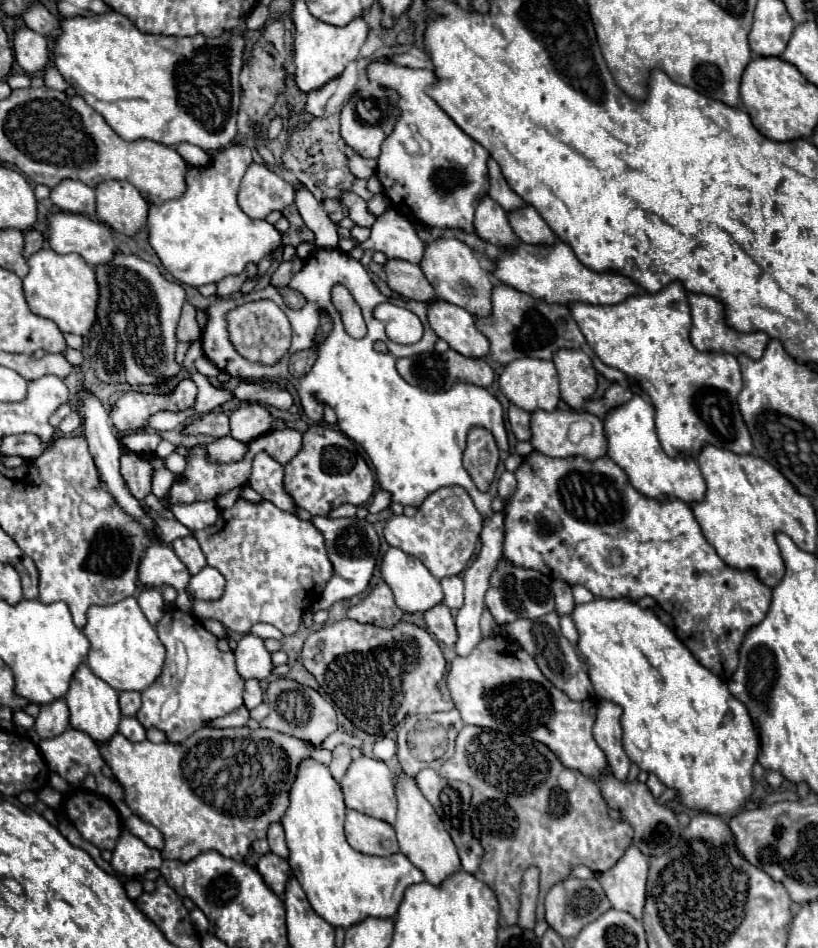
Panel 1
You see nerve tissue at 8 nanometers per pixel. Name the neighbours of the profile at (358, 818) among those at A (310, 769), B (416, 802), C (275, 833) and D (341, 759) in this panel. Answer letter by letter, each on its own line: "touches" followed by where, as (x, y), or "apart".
A: touches (358, 850)
B: touches (396, 838)
C: apart
D: apart

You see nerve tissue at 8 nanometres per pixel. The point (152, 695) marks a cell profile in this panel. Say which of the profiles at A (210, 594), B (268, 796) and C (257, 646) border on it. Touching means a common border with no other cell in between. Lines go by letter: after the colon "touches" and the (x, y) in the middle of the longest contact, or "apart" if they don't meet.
A: apart
B: touches (186, 739)
C: touches (236, 667)

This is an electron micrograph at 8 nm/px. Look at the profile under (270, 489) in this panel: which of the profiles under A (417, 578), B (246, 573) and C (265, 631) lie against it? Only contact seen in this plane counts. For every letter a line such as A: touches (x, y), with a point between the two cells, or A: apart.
A: apart
B: touches (286, 511)
C: apart

